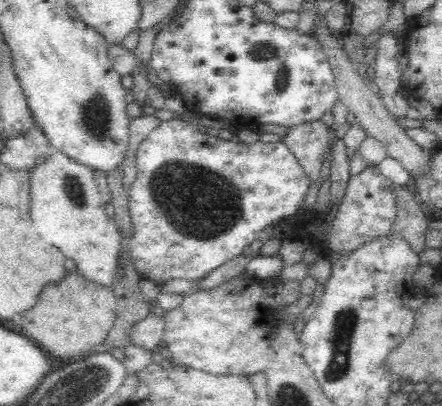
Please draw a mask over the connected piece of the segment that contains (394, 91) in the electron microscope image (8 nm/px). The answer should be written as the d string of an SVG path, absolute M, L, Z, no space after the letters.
M388 33L380 36L377 42L375 56L375 74L372 77L374 88L380 99L395 118L406 117L408 104L400 93L400 69L396 63L398 54L397 39L394 34Z

